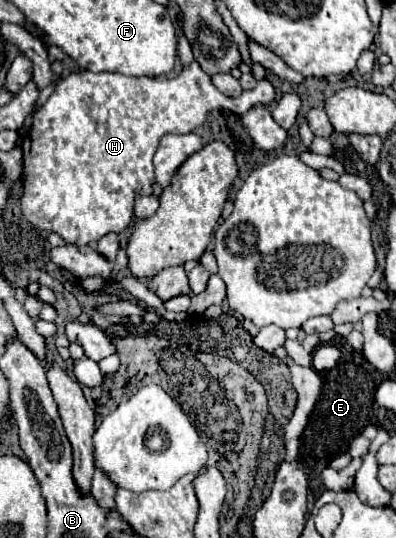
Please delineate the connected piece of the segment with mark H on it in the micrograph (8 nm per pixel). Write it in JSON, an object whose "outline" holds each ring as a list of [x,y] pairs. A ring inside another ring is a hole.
{"outline":[[[194,60],[190,62],[188,66],[182,68],[182,72],[176,76],[176,78],[164,78],[164,80],[154,80],[154,78],[132,78],[132,76],[124,76],[124,74],[118,74],[118,72],[102,72],[102,74],[96,74],[96,72],[90,72],[90,70],[82,70],[82,72],[72,72],[68,74],[66,78],[62,78],[62,82],[56,84],[52,96],[48,98],[48,102],[34,114],[34,120],[32,120],[32,128],[28,130],[28,136],[22,140],[22,152],[24,152],[24,176],[22,176],[22,182],[24,182],[24,196],[22,196],[22,214],[40,230],[48,230],[48,232],[56,232],[66,244],[74,244],[74,246],[96,246],[96,242],[110,234],[110,232],[122,232],[128,228],[128,224],[132,222],[132,216],[134,216],[134,200],[138,194],[152,194],[152,182],[154,182],[154,166],[152,166],[152,156],[158,148],[158,142],[164,134],[170,134],[170,132],[176,132],[176,134],[188,134],[188,132],[194,132],[198,126],[204,124],[206,116],[210,110],[218,110],[218,108],[224,108],[224,110],[230,110],[238,116],[242,116],[246,110],[250,110],[252,106],[256,104],[262,104],[262,106],[270,106],[272,102],[276,100],[276,90],[274,86],[268,82],[268,80],[262,80],[258,82],[258,86],[254,90],[246,90],[242,96],[238,98],[230,98],[230,96],[224,96],[222,92],[218,92],[214,88],[214,84],[210,82],[210,76],[200,68],[200,64]]]}

